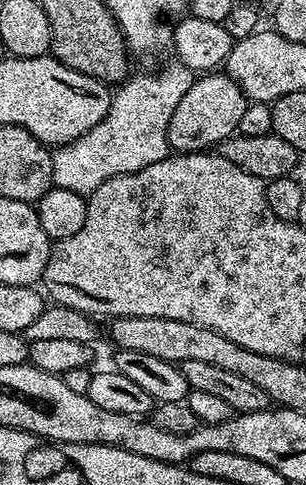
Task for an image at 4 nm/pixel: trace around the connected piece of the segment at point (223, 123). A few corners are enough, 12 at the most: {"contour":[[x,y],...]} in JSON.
{"contour":[[203,73],[167,130],[172,152],[236,134],[249,100],[226,73]]}

